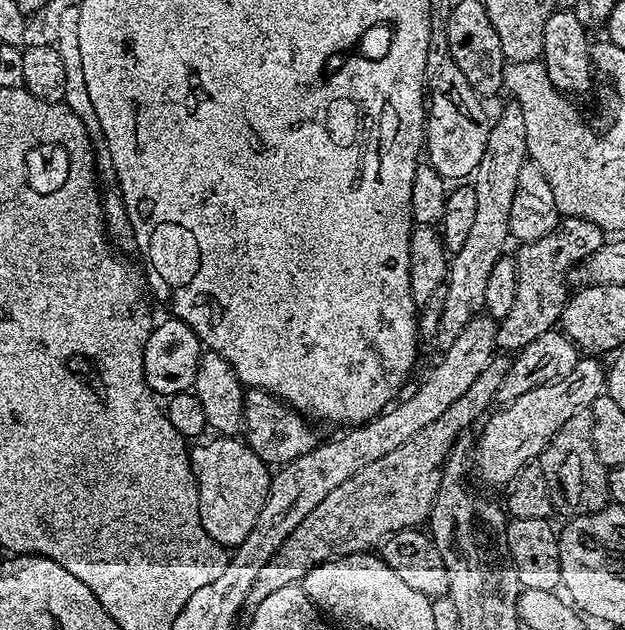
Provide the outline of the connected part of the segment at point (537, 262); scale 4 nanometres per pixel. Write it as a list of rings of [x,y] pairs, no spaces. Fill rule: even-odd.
[[[565,216],[546,238],[529,244],[520,244],[514,253],[516,261],[516,294],[510,314],[499,321],[495,347],[504,354],[521,352],[534,338],[553,331],[561,323],[564,305],[568,303],[570,287],[568,275],[579,269],[584,260],[599,250],[606,242],[606,233],[594,222]]]

